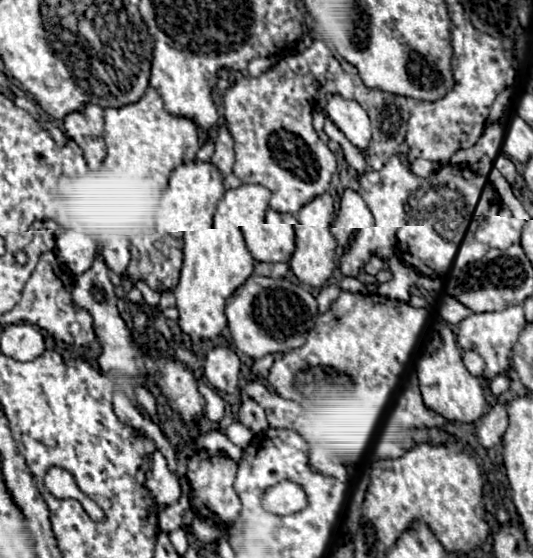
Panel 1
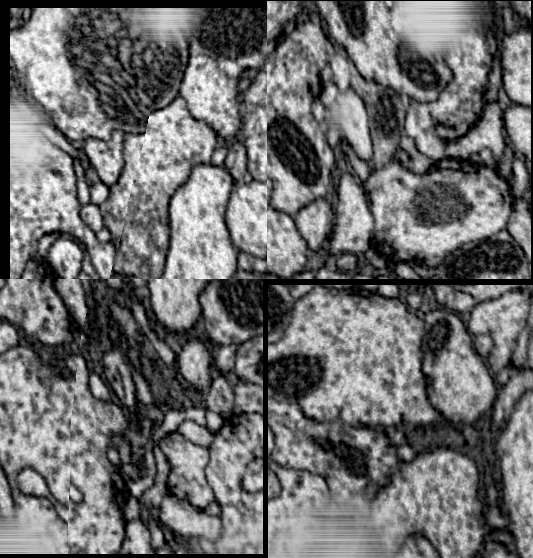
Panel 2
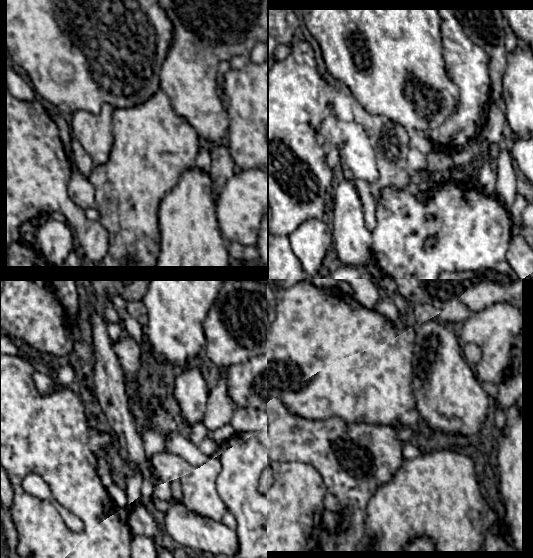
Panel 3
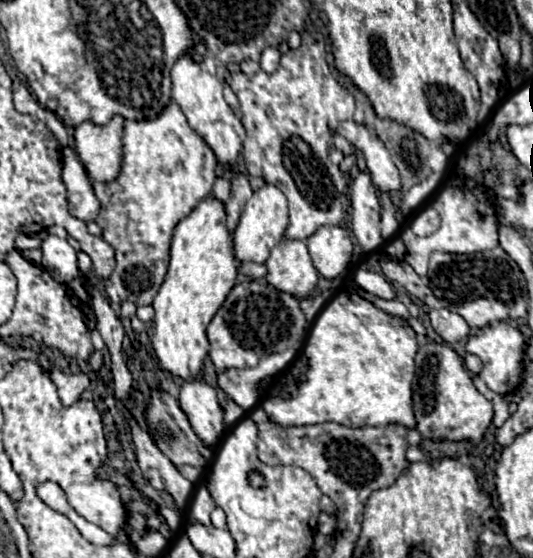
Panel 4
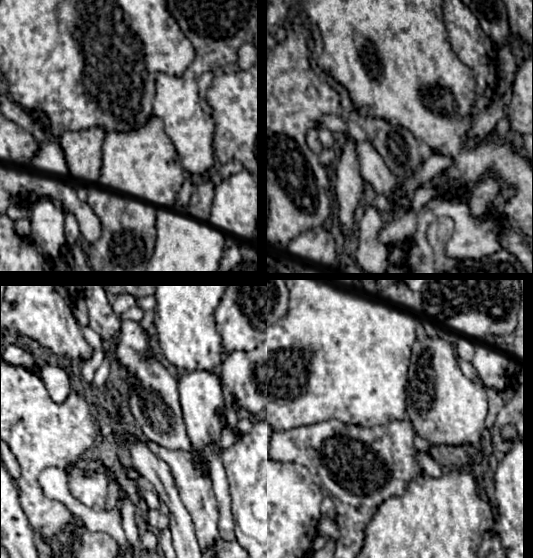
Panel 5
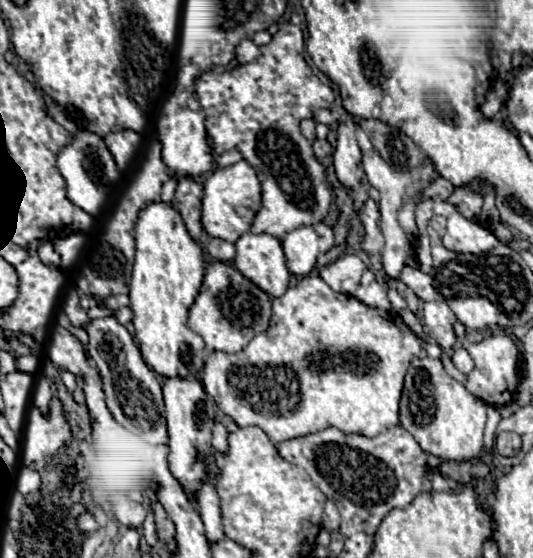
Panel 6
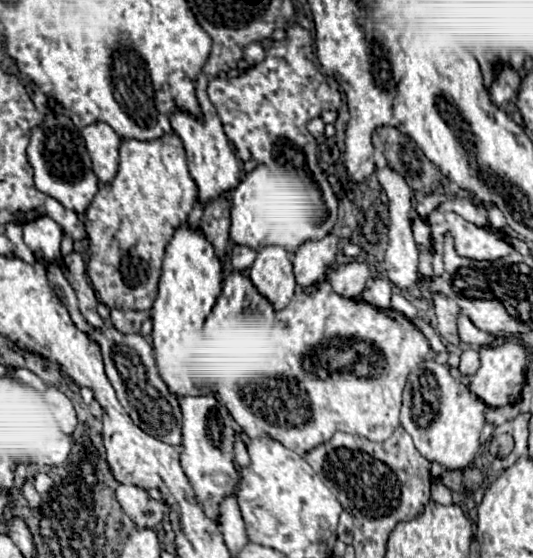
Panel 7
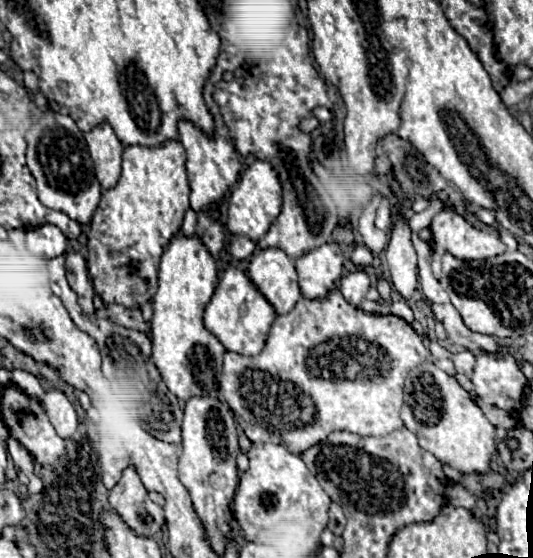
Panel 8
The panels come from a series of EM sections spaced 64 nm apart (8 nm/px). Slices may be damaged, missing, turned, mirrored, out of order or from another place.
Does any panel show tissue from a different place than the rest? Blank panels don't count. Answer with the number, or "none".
none

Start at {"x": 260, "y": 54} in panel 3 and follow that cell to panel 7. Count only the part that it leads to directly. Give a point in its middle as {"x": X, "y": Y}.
{"x": 254, "y": 53}

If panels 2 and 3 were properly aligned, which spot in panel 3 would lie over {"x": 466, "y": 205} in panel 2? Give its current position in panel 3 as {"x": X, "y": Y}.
{"x": 466, "y": 230}

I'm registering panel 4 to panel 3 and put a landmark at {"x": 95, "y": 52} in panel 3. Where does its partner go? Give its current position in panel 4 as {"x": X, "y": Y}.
{"x": 102, "y": 58}

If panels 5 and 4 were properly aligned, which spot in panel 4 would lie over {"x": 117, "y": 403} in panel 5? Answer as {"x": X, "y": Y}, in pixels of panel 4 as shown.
{"x": 124, "y": 417}

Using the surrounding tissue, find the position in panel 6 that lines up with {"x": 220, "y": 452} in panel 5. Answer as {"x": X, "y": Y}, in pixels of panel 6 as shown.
{"x": 203, "y": 448}

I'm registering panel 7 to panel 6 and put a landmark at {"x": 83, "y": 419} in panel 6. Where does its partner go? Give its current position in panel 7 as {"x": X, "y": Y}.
{"x": 101, "y": 425}

